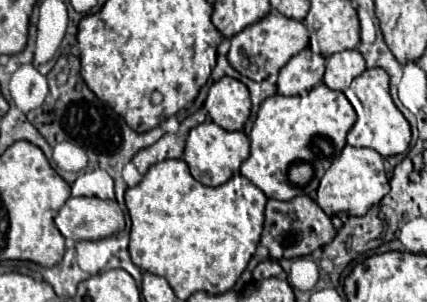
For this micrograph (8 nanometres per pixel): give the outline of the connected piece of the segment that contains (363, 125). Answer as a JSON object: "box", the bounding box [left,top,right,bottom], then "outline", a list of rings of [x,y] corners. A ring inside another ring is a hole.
{"box":[344,68,410,158],"outline":[[[370,68],[364,70],[358,78],[344,92],[349,102],[352,104],[357,120],[348,132],[348,144],[350,146],[364,146],[376,150],[382,158],[390,158],[396,154],[402,154],[410,146],[410,124],[404,118],[404,114],[396,108],[392,102],[390,90],[388,90],[388,74],[382,68]]]}

